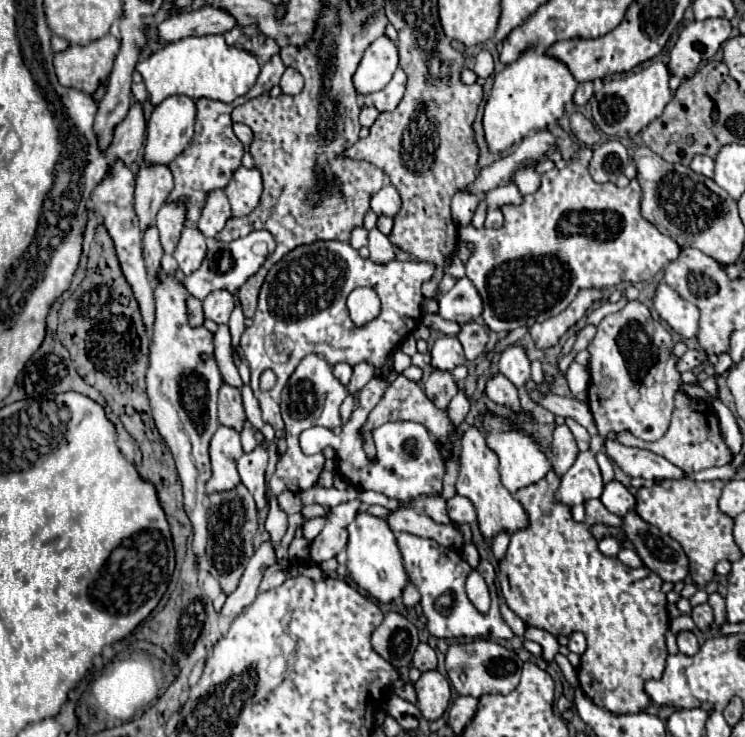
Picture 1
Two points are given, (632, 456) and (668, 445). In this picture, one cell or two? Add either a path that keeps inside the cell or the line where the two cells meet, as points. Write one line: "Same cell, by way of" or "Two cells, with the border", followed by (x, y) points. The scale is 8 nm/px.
Two cells, with the border (616, 439), (627, 446), (653, 451), (669, 459), (674, 465), (681, 467), (686, 473)

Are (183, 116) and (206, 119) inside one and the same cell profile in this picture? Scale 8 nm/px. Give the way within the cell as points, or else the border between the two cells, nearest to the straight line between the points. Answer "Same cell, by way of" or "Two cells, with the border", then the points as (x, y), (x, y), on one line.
Two cells, with the border (168, 166), (178, 155), (182, 154), (182, 151), (186, 150), (186, 147), (189, 147), (190, 141), (193, 139), (197, 115), (195, 100)

